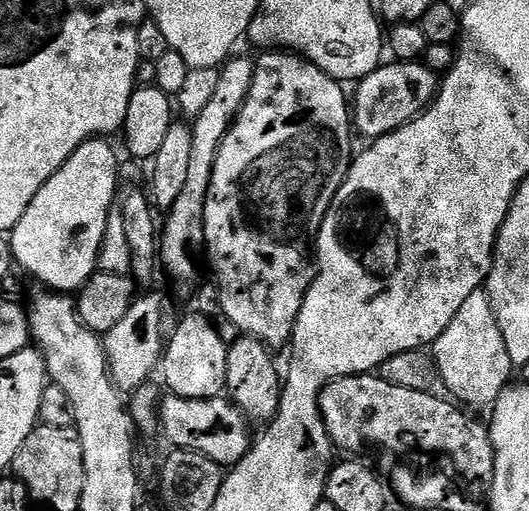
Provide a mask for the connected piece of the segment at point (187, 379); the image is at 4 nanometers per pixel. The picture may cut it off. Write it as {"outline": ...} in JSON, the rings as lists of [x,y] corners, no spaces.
{"outline":[[[194,311],[175,324],[166,350],[163,352],[162,374],[171,394],[188,397],[189,400],[219,398],[227,381],[227,353],[229,346],[209,317]]]}

